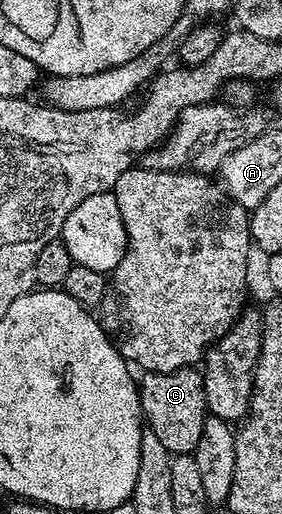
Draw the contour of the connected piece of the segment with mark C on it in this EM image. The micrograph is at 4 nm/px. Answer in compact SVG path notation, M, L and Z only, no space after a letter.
M187 368L172 372L146 372L141 377L138 398L142 402L145 425L152 432L156 432L156 437L164 443L164 448L168 448L168 452L172 456L177 454L193 455L194 449L197 448L197 441L204 432L204 424L208 415L201 373L197 369Z

